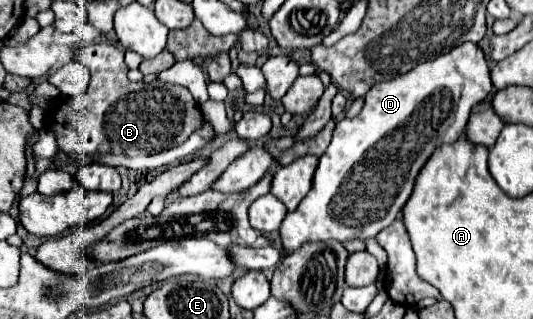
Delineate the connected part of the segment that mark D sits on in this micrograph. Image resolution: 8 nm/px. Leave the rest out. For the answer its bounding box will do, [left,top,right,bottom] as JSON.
[279,42,493,254]

